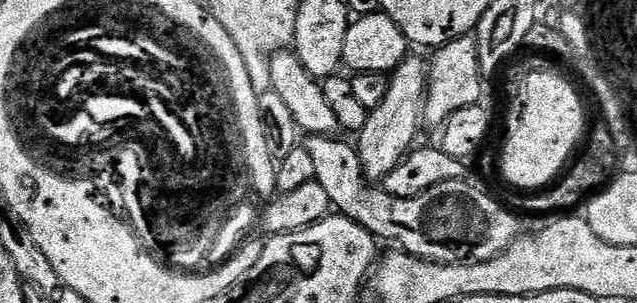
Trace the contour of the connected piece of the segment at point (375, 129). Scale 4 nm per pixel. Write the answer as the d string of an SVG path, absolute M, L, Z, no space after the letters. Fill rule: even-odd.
M409 55L390 74L389 80L391 86L388 87L383 102L368 112L365 127L357 134L357 148L363 175L371 183L382 182L402 164L416 144L414 141L419 133L419 124L422 126L425 121L429 84L429 69L425 61L415 55Z

